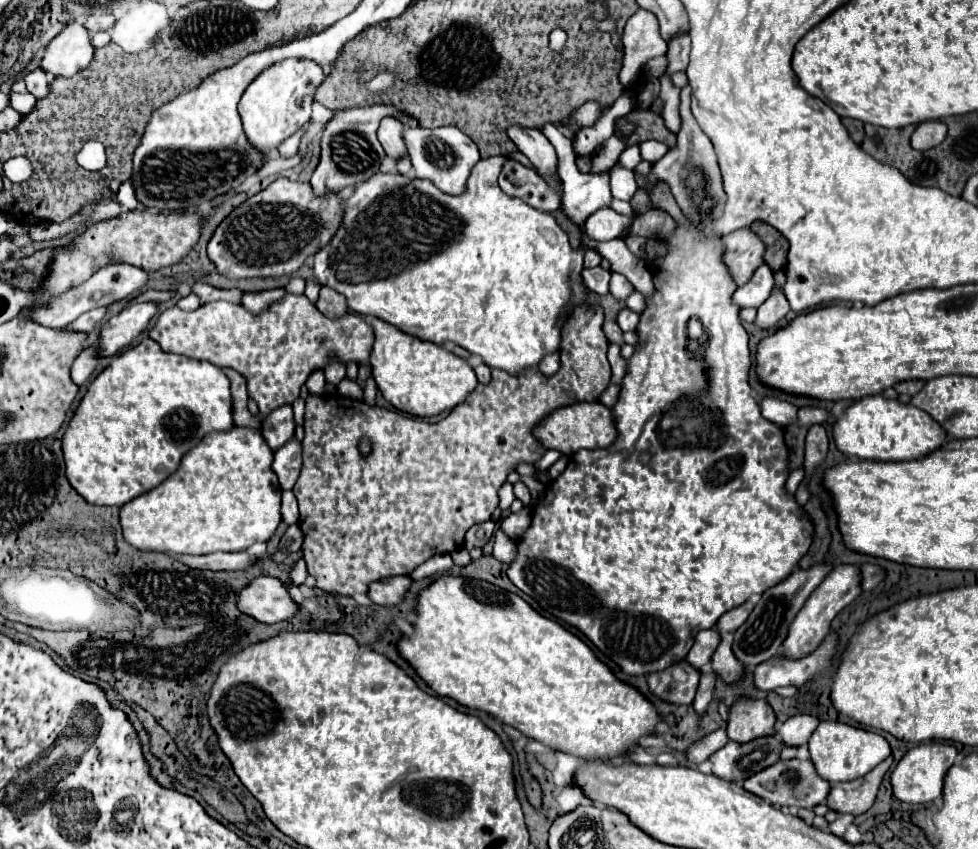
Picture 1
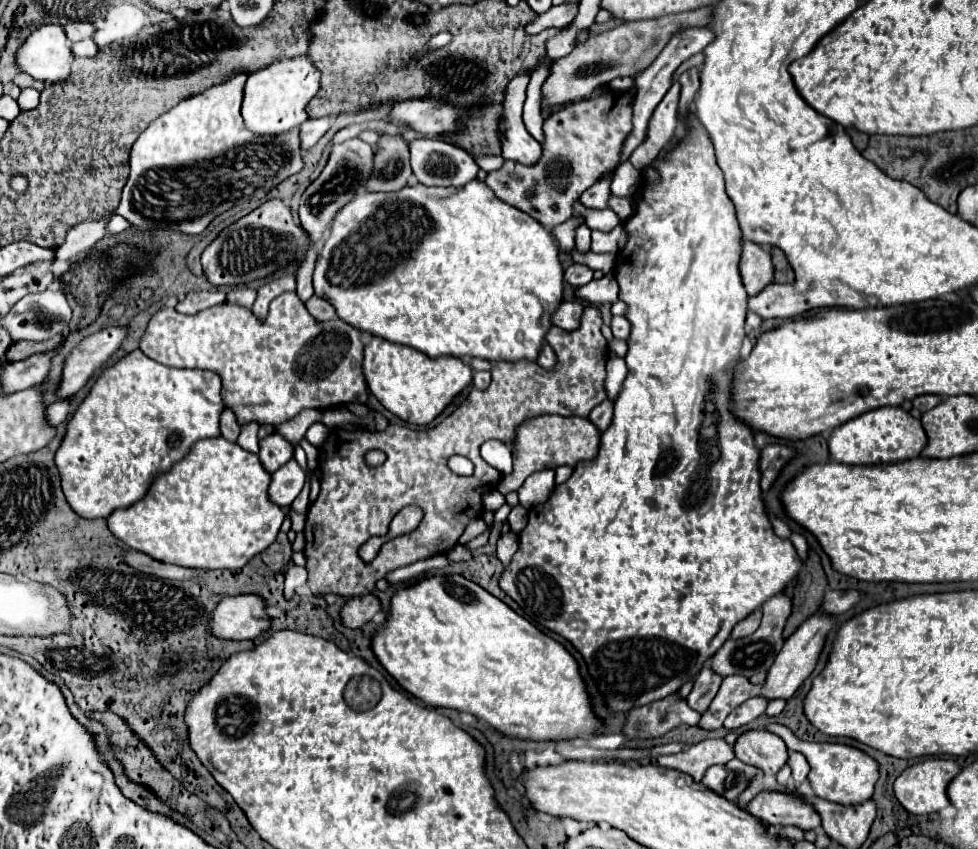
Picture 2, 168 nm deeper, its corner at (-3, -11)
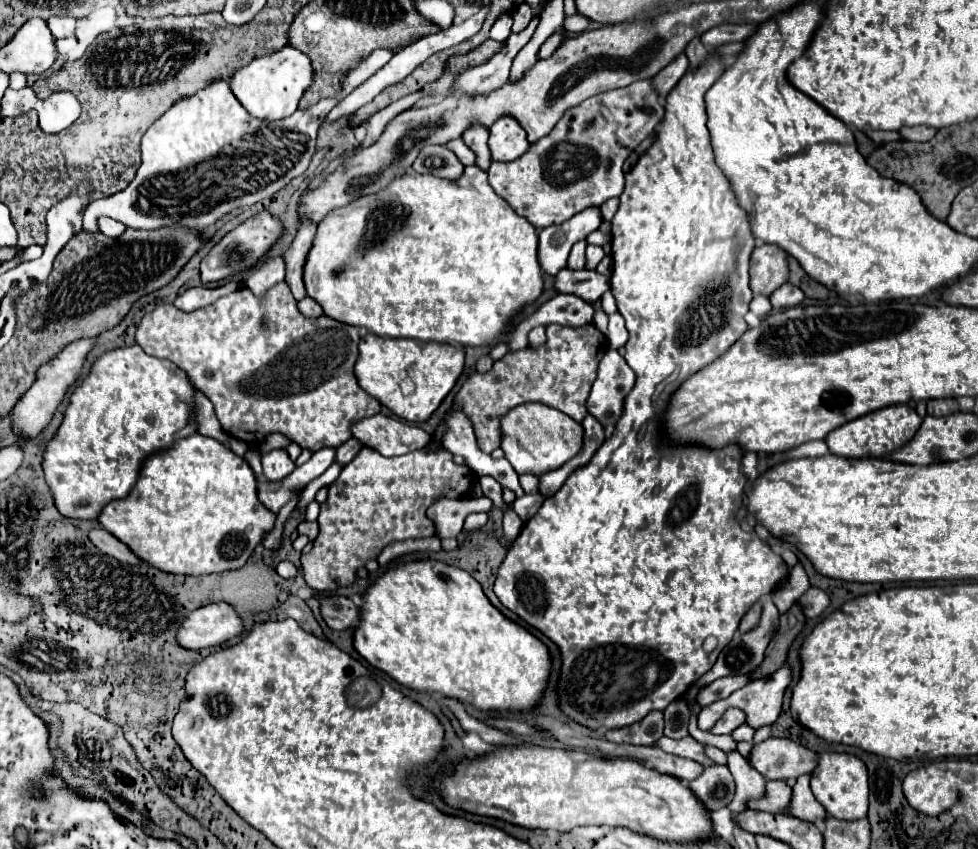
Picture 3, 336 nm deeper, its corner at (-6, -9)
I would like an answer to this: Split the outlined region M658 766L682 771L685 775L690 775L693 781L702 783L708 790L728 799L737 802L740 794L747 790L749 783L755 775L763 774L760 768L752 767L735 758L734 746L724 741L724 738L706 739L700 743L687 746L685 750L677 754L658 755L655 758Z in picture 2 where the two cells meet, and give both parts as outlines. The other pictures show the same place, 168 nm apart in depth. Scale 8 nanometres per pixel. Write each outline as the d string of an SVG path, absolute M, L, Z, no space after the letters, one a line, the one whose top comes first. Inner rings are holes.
M709 738L687 746L680 753L658 755L655 759L658 766L682 771L690 775L693 781L699 782L709 767L726 764L734 758L734 746L726 743L724 738Z
M734 758L726 764L709 767L699 782L723 799L737 802L737 798L747 790L752 778L758 774L763 774L760 768Z

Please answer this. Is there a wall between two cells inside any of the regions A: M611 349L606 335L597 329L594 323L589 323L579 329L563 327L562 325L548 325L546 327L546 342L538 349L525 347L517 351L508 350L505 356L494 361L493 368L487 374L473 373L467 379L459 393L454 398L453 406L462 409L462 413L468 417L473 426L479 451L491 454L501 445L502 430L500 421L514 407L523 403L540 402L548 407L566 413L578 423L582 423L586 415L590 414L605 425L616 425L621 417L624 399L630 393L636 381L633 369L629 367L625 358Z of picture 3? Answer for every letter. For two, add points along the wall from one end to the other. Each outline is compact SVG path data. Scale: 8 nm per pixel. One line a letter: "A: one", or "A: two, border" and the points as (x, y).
A: two, border (609, 347), (600, 358), (597, 374), (586, 400), (588, 413)

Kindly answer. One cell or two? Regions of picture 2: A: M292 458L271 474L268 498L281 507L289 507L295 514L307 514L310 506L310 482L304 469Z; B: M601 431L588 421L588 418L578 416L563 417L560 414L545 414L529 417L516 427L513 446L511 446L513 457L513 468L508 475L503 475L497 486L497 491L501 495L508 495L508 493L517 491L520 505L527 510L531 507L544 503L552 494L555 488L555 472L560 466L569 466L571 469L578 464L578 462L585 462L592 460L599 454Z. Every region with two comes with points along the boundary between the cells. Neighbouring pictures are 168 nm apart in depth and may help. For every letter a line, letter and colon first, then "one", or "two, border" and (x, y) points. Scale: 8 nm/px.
A: two, border (307, 478), (303, 482), (302, 488), (289, 504), (289, 507)
B: two, border (553, 470), (544, 468), (533, 472), (519, 486), (517, 492)

